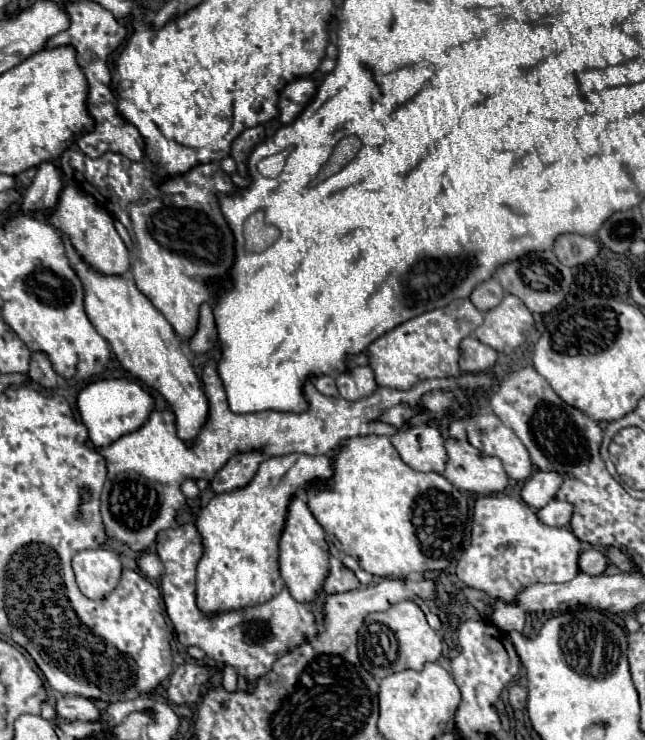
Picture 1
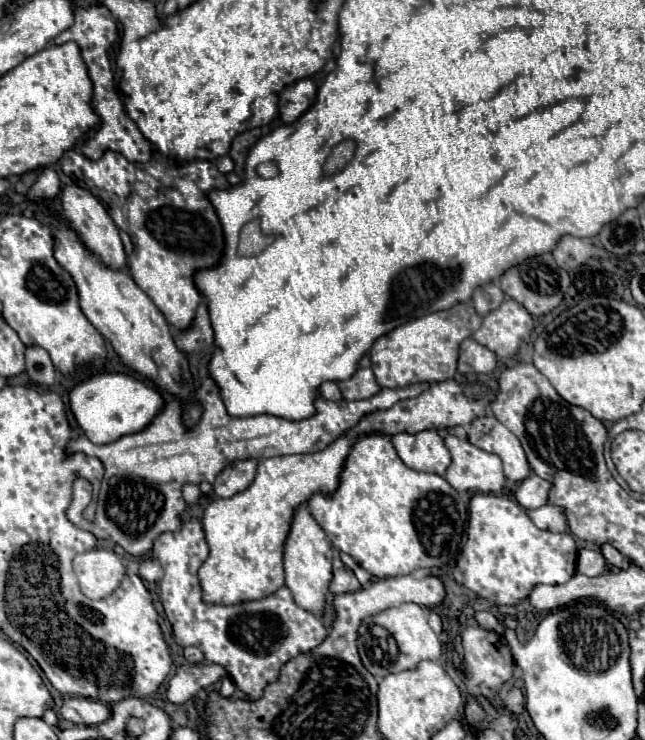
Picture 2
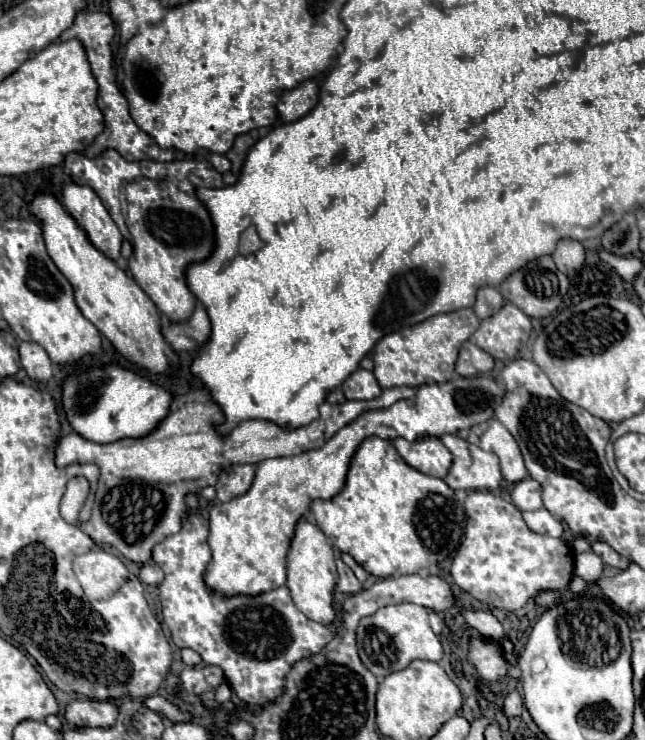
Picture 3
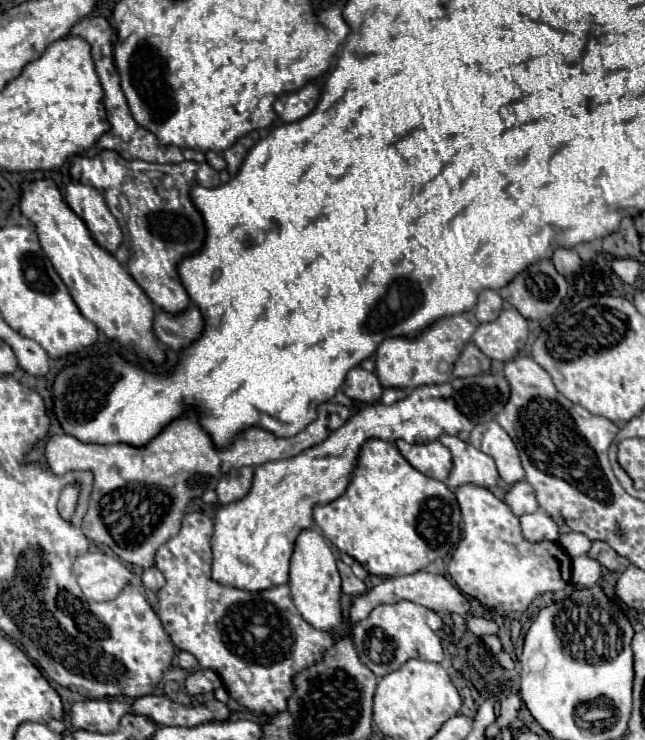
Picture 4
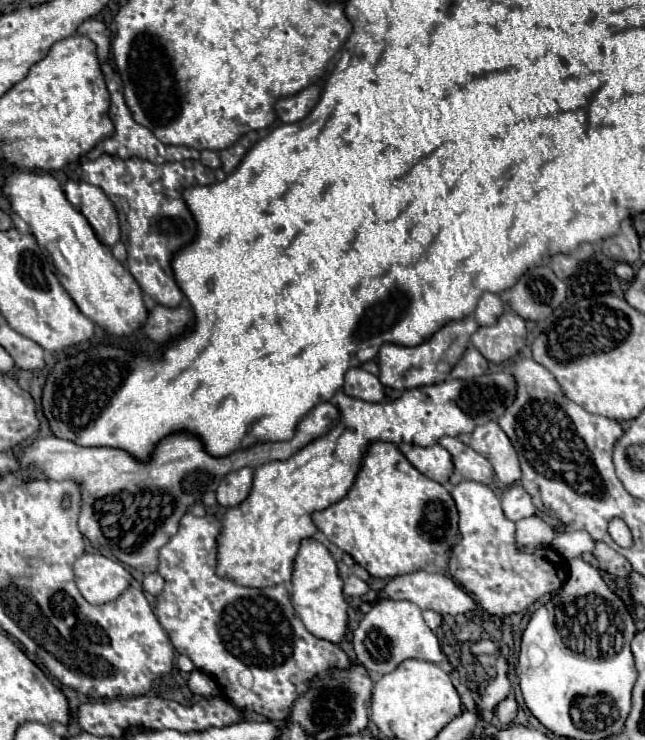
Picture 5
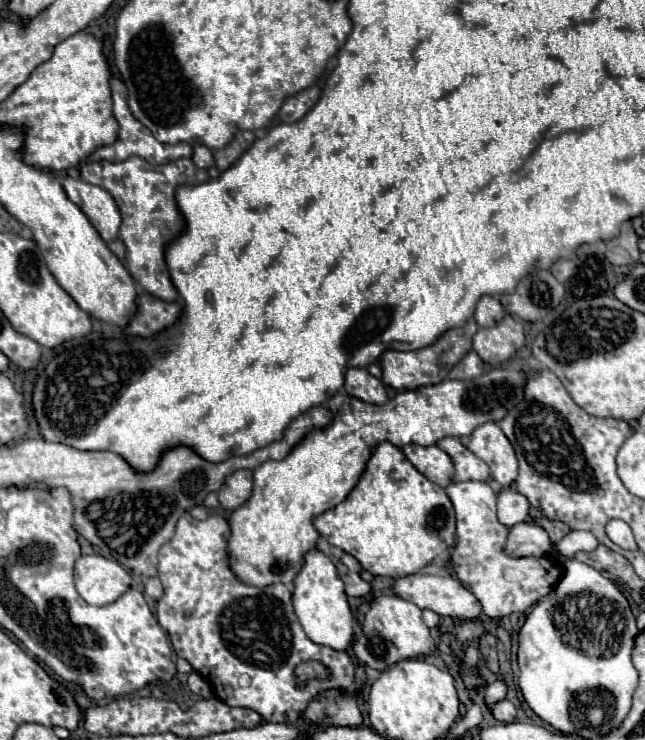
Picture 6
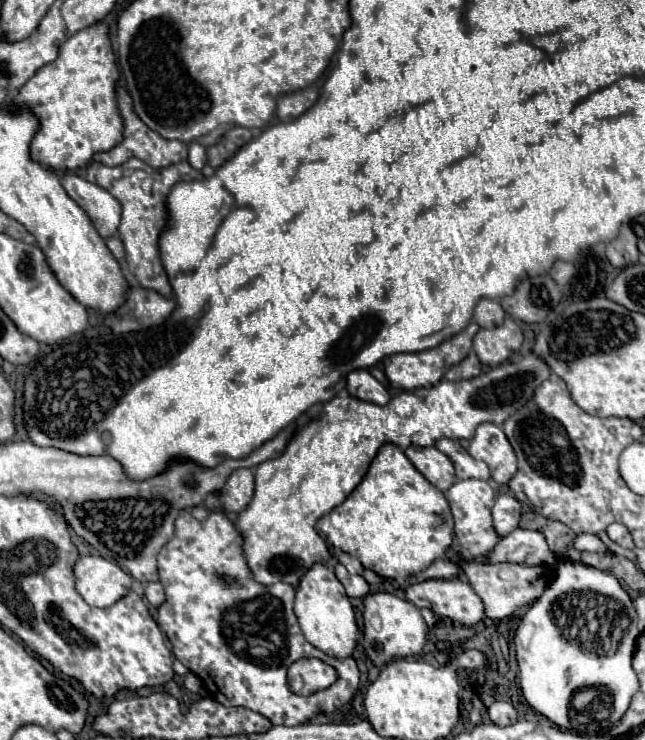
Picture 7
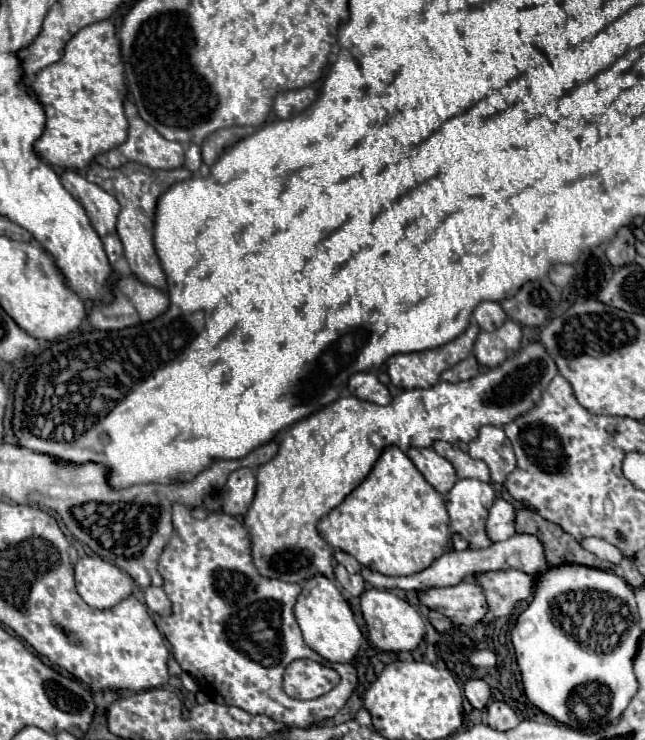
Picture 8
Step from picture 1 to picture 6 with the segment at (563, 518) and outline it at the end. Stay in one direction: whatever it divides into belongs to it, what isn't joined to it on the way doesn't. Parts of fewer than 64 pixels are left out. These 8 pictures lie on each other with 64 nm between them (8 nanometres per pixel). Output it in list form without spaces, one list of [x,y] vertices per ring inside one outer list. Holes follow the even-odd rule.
[[[520,522],[518,526],[510,528],[506,552],[510,556],[552,556],[552,542],[542,526],[536,526],[532,522]]]

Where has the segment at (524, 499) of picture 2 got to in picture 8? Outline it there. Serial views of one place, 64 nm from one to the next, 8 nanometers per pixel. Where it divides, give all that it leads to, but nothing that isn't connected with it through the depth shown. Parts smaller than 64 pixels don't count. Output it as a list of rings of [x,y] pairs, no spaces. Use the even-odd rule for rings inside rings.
[[[498,498],[494,502],[494,506],[490,508],[490,516],[486,522],[486,532],[488,532],[490,540],[500,542],[500,540],[510,538],[516,532],[514,518],[516,518],[516,508],[508,500]]]

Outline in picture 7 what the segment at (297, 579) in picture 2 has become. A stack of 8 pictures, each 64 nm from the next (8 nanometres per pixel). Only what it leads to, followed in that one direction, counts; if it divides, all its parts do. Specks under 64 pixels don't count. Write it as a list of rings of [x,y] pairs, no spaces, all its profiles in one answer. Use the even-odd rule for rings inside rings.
[[[316,562],[300,578],[298,588],[296,588],[294,614],[298,616],[300,628],[312,646],[320,648],[322,652],[326,652],[330,656],[338,656],[338,658],[346,658],[352,654],[352,650],[358,642],[358,626],[356,626],[354,610],[344,592],[342,582],[336,578],[334,570],[328,564]]]

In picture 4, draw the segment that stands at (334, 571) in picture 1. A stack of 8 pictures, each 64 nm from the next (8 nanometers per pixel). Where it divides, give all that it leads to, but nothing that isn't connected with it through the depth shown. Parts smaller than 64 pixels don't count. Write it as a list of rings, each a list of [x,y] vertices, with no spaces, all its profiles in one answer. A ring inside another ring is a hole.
[[[342,560],[338,562],[338,572],[340,572],[340,578],[342,578],[342,592],[344,594],[350,594],[350,596],[358,596],[358,594],[364,594],[366,592],[366,584],[362,580],[358,580],[350,566],[346,566]]]

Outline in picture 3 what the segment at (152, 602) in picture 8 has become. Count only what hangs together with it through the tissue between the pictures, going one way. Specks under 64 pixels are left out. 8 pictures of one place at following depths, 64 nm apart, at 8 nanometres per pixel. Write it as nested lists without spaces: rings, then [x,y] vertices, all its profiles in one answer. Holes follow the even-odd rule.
[[[150,562],[150,564],[144,564],[144,566],[140,568],[140,580],[142,580],[144,584],[158,586],[158,584],[162,582],[162,578],[164,578],[164,574],[162,574],[162,568],[160,568],[158,564],[154,564],[154,562]]]

